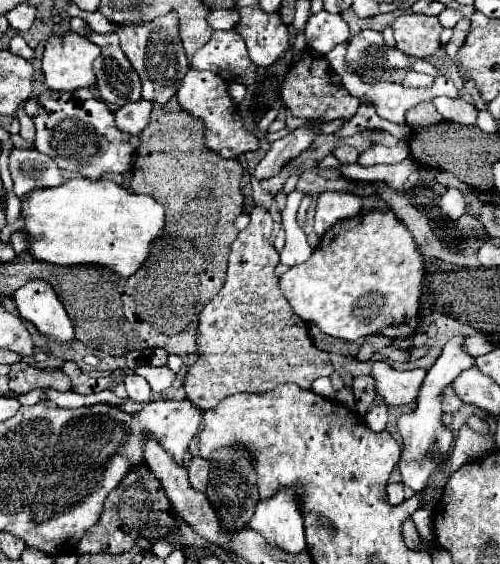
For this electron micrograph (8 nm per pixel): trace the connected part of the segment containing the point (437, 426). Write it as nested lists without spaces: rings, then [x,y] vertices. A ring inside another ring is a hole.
[[[452,338],[444,346],[442,354],[434,362],[434,366],[428,370],[428,374],[426,374],[426,378],[424,378],[420,390],[418,390],[416,408],[408,414],[398,416],[398,432],[404,440],[398,468],[400,468],[400,474],[402,474],[402,482],[406,486],[410,486],[414,492],[422,492],[428,486],[430,476],[434,474],[436,466],[444,460],[444,456],[448,454],[448,448],[450,448],[450,442],[452,442],[452,430],[442,422],[444,388],[450,386],[462,370],[474,366],[474,358],[468,356],[462,350],[462,342],[464,342],[464,338]],[[438,454],[440,454],[440,460],[438,460]]]

